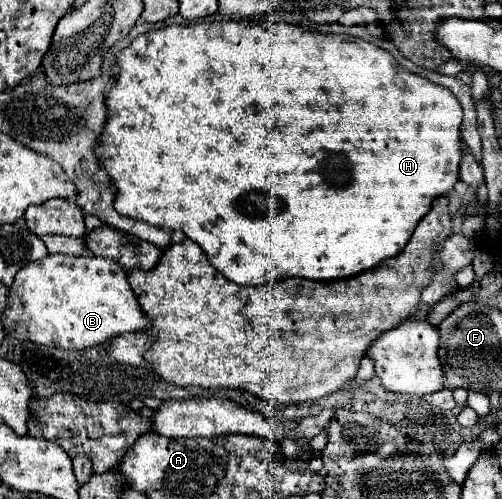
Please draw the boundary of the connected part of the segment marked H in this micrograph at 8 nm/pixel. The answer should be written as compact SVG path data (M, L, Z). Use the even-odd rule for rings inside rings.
M223 19L168 25L136 37L118 53L118 65L120 73L116 85L106 97L108 121L100 135L104 145L98 151L98 159L116 187L116 211L148 225L184 231L206 251L208 261L226 279L238 285L272 285L286 277L334 281L364 273L384 259L396 257L408 243L418 221L432 209L432 201L446 197L460 179L460 161L464 155L460 147L462 107L456 97L450 89L398 67L388 51L360 37L308 33L283 20L249 23L248 20Z

